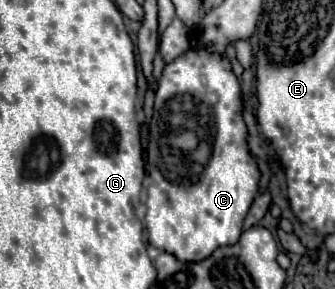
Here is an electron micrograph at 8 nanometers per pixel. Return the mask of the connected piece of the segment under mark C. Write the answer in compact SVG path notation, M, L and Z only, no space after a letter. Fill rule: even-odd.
M192 47L164 67L150 123L148 177L152 179L152 185L148 187L144 221L150 245L174 255L178 261L198 263L208 259L218 247L238 243L242 223L258 191L260 171L246 145L240 83L234 77L228 59Z

